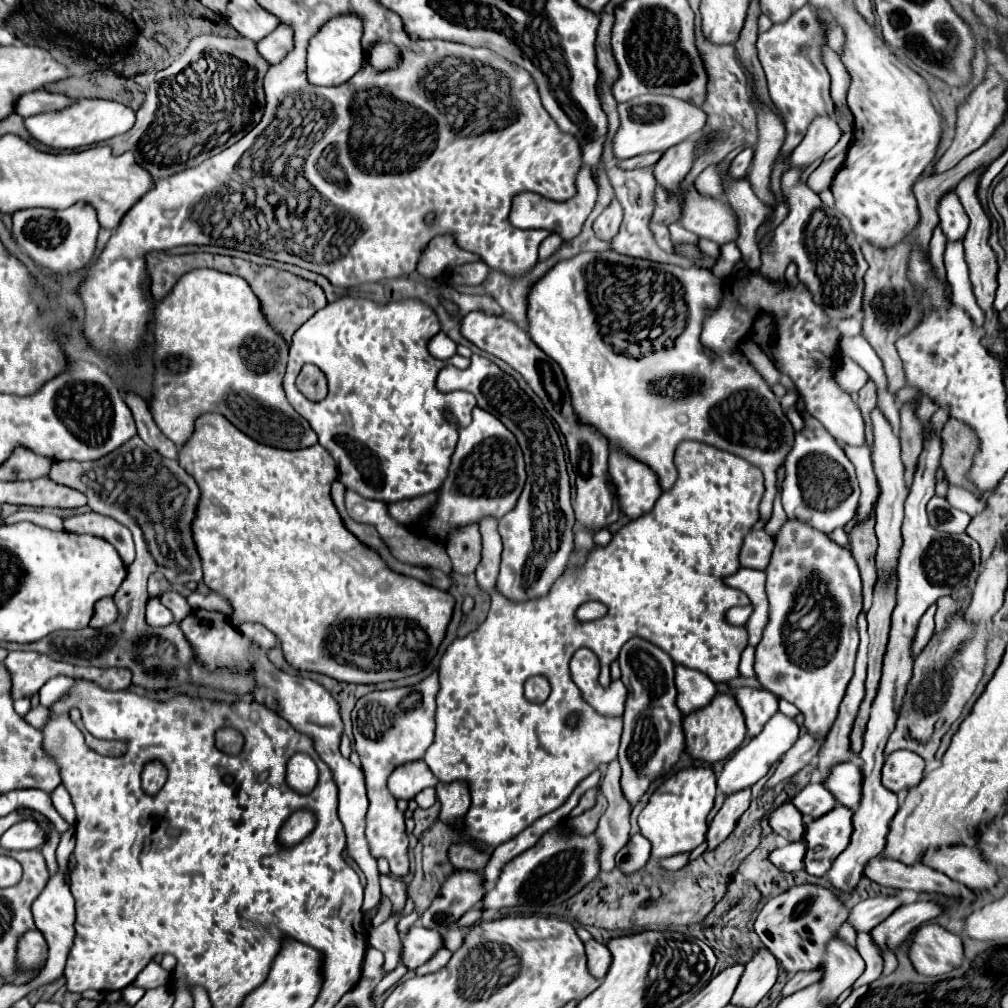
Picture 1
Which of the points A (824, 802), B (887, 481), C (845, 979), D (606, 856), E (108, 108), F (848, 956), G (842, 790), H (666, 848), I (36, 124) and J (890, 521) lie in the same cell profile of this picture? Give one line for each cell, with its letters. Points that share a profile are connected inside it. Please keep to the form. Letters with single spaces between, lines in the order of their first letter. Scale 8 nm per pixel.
A
B J
C F
D
E I
G
H

